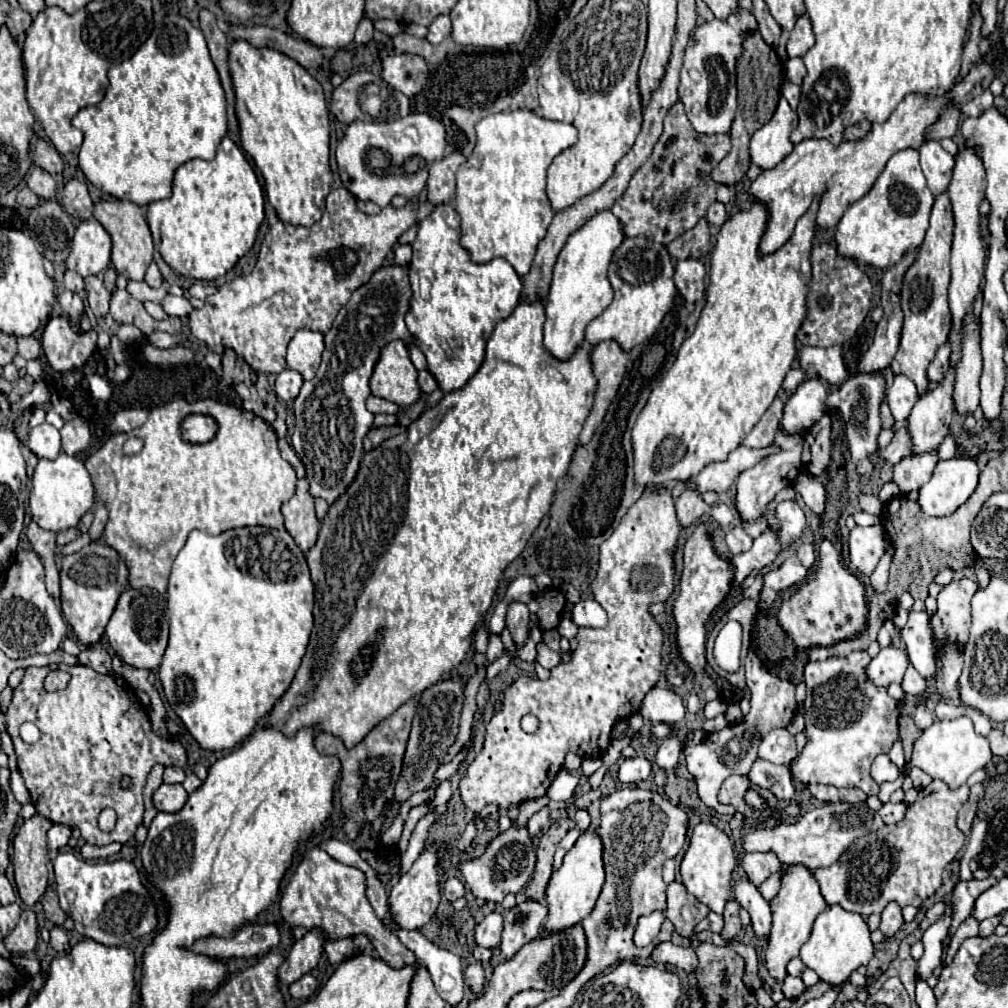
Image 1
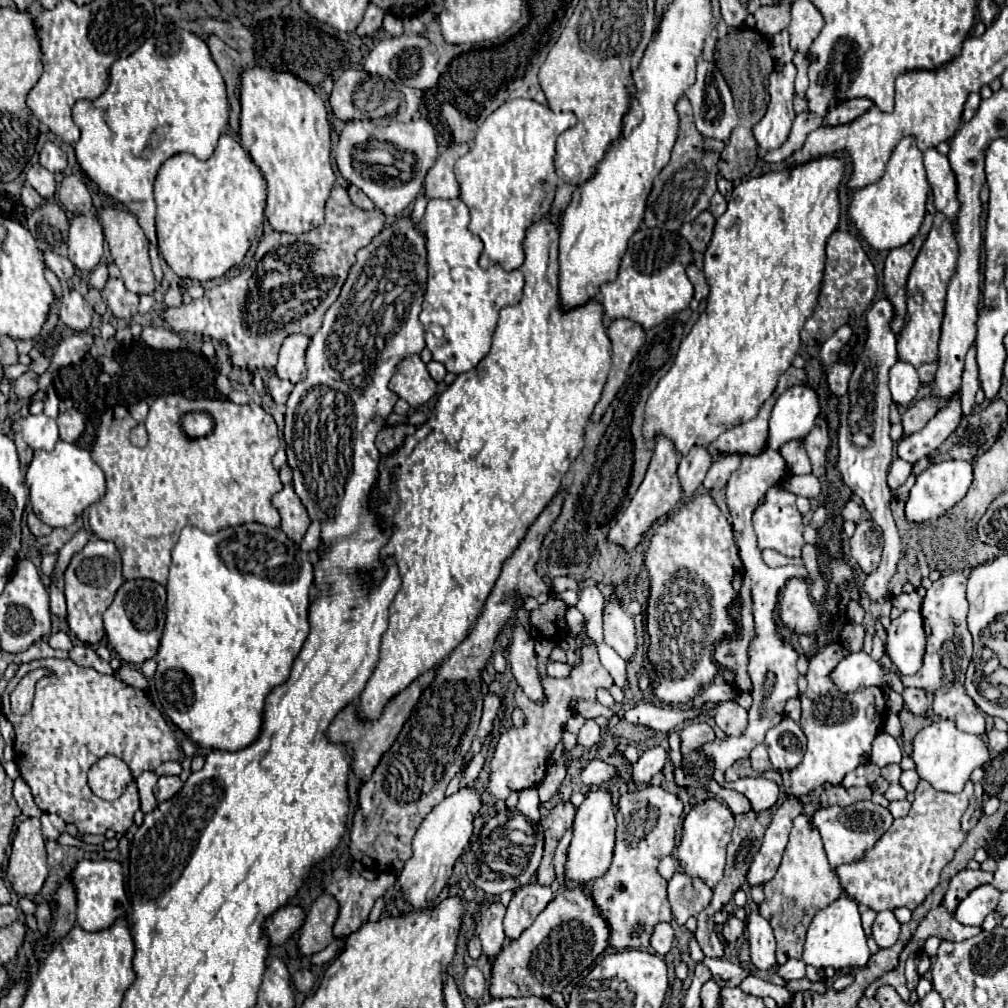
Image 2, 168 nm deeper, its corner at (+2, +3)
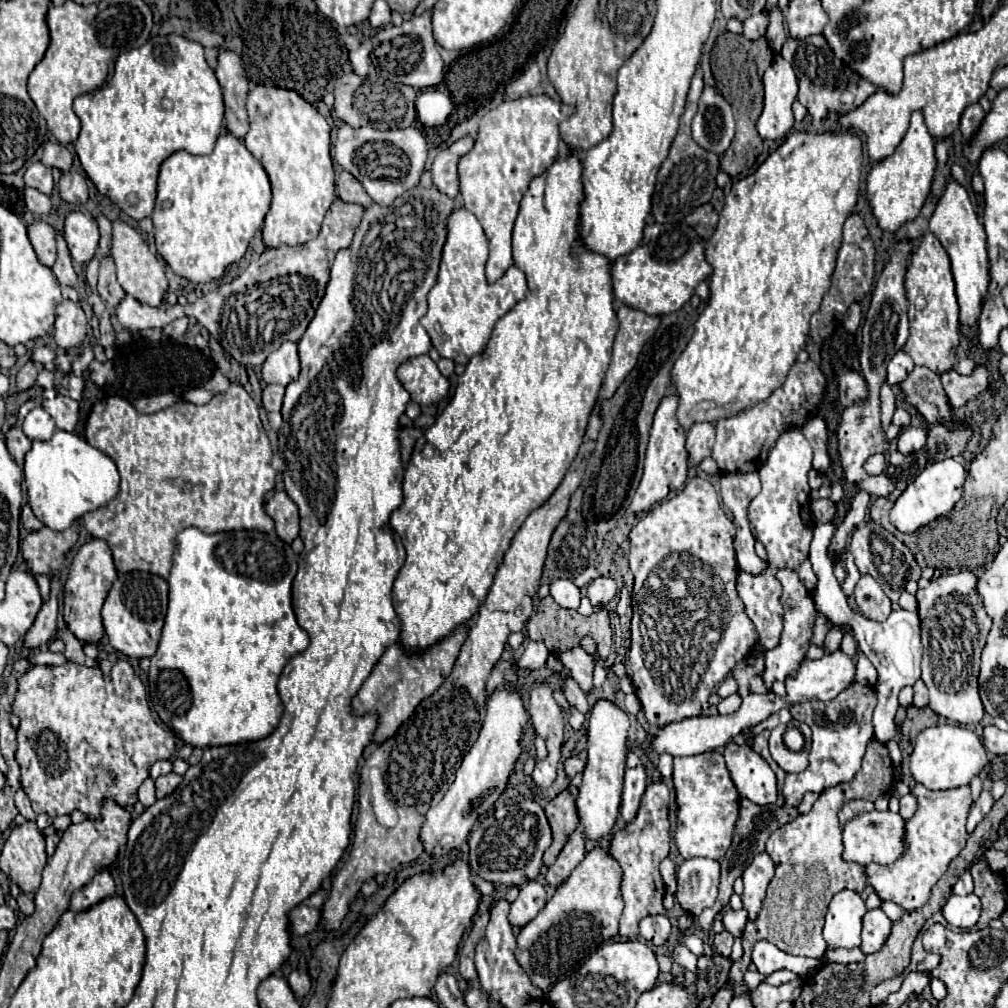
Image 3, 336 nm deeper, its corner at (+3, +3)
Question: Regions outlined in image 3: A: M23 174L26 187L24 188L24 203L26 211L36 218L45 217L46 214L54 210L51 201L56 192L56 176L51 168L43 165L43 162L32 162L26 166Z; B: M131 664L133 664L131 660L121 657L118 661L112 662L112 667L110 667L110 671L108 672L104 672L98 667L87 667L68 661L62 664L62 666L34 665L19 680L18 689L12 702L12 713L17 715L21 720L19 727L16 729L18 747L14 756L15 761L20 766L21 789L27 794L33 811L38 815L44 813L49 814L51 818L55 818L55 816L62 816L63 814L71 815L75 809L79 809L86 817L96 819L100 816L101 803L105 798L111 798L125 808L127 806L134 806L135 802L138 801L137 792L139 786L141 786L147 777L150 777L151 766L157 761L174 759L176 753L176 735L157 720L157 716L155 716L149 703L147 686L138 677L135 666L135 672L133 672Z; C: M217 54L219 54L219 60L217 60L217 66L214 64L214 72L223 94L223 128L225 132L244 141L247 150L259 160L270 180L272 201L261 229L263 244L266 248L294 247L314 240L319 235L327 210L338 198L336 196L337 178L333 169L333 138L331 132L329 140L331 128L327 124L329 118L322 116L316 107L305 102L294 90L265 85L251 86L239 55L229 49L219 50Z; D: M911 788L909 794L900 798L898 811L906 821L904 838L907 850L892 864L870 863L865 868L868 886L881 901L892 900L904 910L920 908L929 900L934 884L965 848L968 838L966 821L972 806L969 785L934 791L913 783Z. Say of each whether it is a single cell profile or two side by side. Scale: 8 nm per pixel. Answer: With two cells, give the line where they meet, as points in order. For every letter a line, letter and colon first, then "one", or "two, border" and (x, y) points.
A: two, border (26, 186), (34, 187), (52, 198)
B: one
C: two, border (251, 86), (245, 100), (249, 128), (243, 138), (244, 140)
D: two, border (911, 791), (916, 798), (917, 807), (906, 821)

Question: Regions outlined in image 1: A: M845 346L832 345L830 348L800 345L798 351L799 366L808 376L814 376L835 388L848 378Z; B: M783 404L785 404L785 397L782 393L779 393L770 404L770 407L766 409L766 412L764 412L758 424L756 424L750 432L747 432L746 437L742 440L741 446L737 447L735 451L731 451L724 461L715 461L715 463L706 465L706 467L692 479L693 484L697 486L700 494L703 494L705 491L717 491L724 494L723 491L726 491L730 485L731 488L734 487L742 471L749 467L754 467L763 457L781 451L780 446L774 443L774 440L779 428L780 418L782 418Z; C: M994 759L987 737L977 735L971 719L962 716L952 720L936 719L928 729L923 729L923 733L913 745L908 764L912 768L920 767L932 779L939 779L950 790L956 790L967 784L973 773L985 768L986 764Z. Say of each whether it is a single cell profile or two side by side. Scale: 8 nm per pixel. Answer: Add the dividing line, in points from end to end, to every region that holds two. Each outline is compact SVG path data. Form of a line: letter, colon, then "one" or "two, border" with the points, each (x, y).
A: one
B: two, border (773, 442), (760, 447), (741, 446)
C: one

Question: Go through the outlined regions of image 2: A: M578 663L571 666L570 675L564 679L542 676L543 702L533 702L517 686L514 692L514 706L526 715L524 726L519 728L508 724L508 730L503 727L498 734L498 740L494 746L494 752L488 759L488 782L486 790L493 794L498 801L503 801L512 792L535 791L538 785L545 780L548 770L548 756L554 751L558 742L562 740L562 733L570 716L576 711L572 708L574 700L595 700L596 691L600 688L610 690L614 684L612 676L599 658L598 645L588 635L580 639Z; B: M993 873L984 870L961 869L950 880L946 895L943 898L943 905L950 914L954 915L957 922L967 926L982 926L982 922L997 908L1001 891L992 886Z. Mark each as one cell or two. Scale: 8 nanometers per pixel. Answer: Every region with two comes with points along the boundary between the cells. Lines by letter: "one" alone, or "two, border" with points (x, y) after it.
A: one
B: two, border (990, 884), (978, 885), (955, 908), (953, 914)

